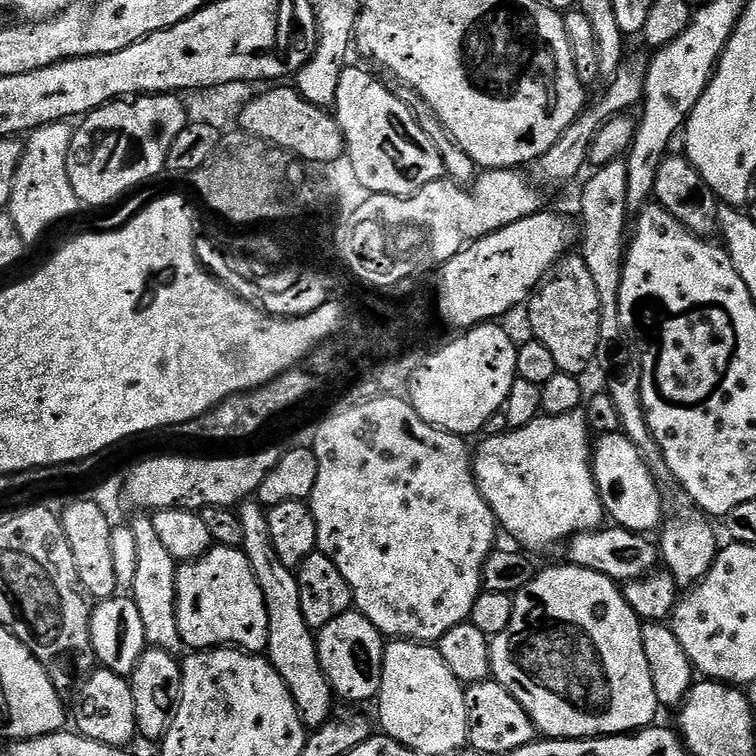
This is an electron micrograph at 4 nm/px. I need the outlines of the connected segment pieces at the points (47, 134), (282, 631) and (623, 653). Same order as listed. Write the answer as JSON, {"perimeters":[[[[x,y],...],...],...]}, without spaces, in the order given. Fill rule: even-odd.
{"perimeters":[[[[68,122],[44,124],[35,128],[23,141],[24,153],[14,174],[6,212],[14,218],[14,226],[18,226],[18,234],[22,234],[25,245],[32,246],[51,224],[74,215],[76,208],[81,207],[80,199],[74,194],[74,186],[70,186],[70,174],[66,174],[66,158],[70,154],[73,131],[73,125]]],[[[256,502],[241,503],[238,511],[242,522],[244,543],[242,551],[254,570],[254,578],[258,578],[258,586],[266,602],[268,615],[266,659],[274,666],[274,670],[278,670],[282,682],[286,682],[296,703],[296,709],[300,711],[305,729],[321,728],[325,722],[333,719],[334,693],[318,662],[317,633],[308,625],[306,618],[302,618],[302,601],[298,595],[296,572],[285,566],[282,558],[278,558],[278,550],[274,550],[274,538],[270,538],[267,511]]],[[[548,568],[537,571],[534,579],[521,592],[514,596],[514,614],[510,617],[510,626],[502,630],[502,634],[491,637],[490,647],[492,650],[492,676],[506,691],[514,694],[530,714],[537,733],[549,740],[595,740],[597,736],[623,736],[639,732],[653,723],[652,720],[658,713],[656,695],[654,694],[654,678],[650,678],[650,662],[646,662],[646,650],[642,650],[642,621],[630,610],[626,602],[621,585],[615,580],[606,578],[594,570],[585,568]]]]}

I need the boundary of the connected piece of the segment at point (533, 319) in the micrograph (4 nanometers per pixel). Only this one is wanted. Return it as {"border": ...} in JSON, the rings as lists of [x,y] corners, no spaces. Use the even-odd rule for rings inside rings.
{"border":[[[569,254],[556,265],[550,278],[545,279],[540,285],[538,291],[527,301],[528,324],[532,327],[531,335],[546,350],[550,350],[550,355],[554,358],[557,372],[565,372],[577,378],[583,377],[583,372],[591,365],[593,366],[596,359],[596,351],[599,344],[599,296],[598,289],[594,286],[593,275],[586,266],[580,254]]]}

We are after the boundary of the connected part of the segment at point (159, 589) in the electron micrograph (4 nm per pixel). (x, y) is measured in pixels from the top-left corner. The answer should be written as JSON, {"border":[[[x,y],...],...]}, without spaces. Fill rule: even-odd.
{"border":[[[136,514],[136,517],[130,520],[130,527],[134,530],[138,553],[138,567],[130,589],[130,598],[138,606],[138,614],[142,617],[146,645],[148,648],[157,648],[163,652],[183,653],[186,645],[178,630],[178,614],[176,613],[178,562],[166,551],[166,546],[160,540],[151,515]]]}

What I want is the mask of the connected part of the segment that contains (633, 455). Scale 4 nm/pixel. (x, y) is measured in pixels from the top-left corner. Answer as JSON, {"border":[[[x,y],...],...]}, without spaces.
{"border":[[[623,432],[606,434],[595,441],[592,473],[604,511],[613,525],[641,534],[655,533],[661,527],[666,516],[664,500],[660,497],[661,485],[640,456],[638,446],[634,446]]]}

